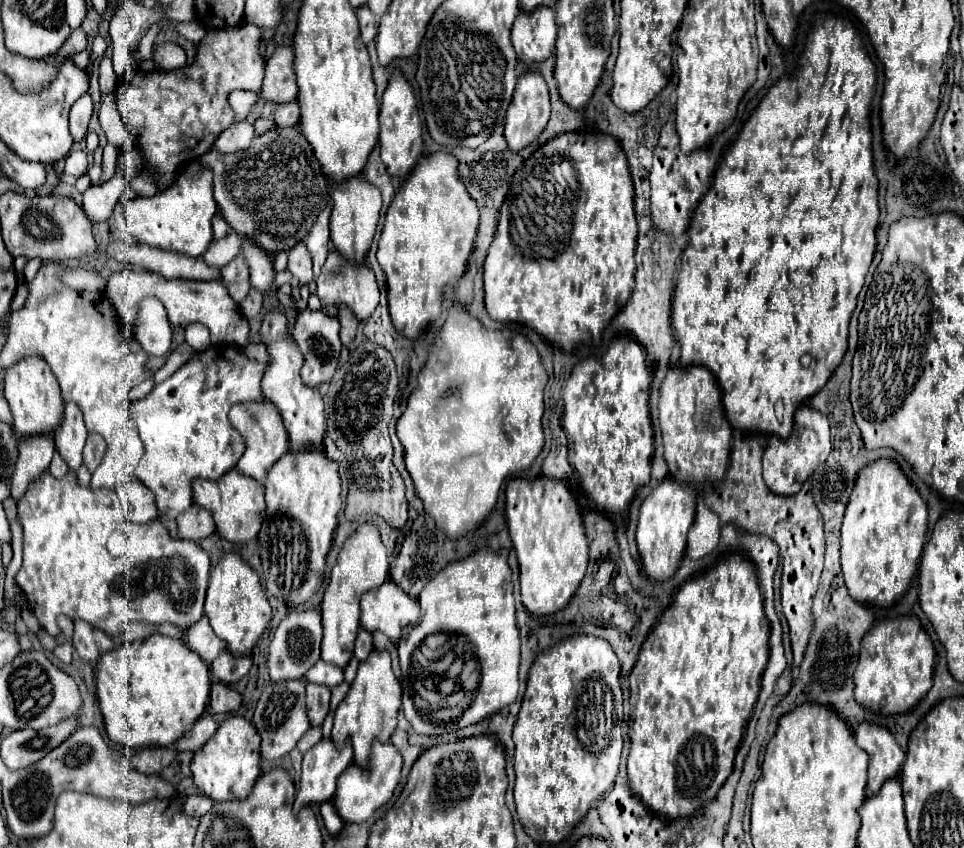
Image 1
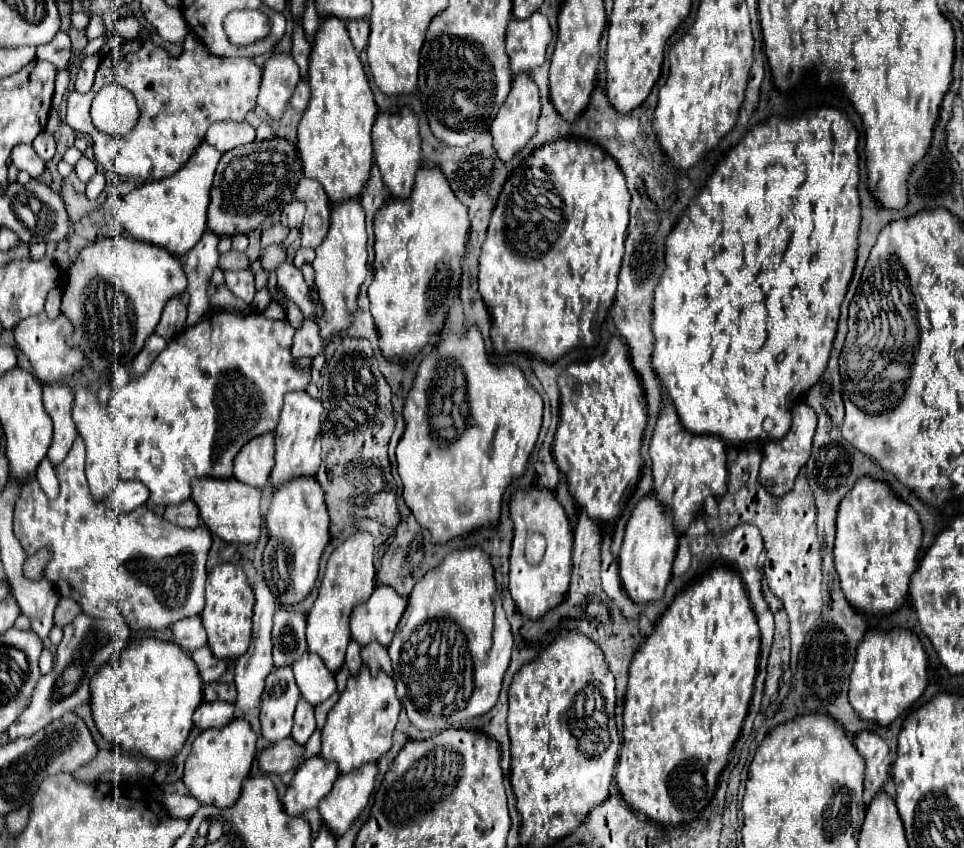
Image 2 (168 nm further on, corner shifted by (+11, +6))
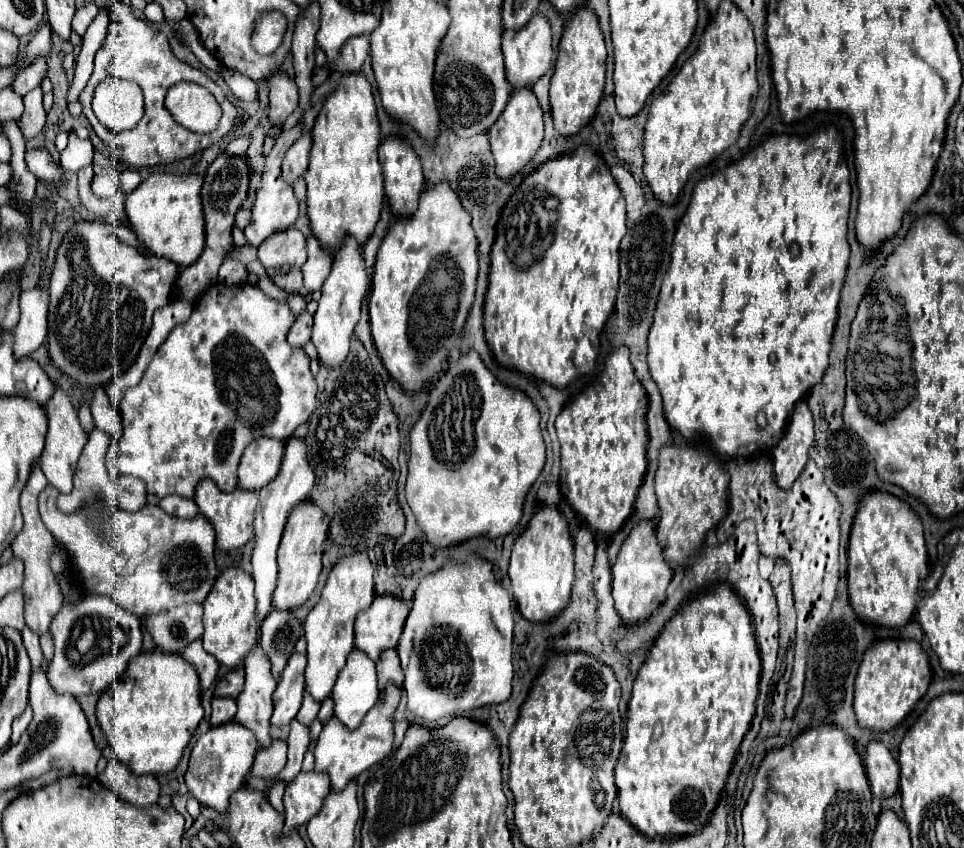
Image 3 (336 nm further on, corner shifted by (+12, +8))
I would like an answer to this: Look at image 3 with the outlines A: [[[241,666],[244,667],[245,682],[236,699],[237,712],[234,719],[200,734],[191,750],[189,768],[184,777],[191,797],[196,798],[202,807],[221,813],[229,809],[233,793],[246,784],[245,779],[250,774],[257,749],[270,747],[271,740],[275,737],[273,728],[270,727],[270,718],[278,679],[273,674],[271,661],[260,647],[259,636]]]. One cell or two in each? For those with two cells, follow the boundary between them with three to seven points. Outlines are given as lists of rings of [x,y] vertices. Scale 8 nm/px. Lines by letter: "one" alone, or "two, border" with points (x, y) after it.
A: two, border (233, 719), (247, 727), (254, 734), (259, 747)

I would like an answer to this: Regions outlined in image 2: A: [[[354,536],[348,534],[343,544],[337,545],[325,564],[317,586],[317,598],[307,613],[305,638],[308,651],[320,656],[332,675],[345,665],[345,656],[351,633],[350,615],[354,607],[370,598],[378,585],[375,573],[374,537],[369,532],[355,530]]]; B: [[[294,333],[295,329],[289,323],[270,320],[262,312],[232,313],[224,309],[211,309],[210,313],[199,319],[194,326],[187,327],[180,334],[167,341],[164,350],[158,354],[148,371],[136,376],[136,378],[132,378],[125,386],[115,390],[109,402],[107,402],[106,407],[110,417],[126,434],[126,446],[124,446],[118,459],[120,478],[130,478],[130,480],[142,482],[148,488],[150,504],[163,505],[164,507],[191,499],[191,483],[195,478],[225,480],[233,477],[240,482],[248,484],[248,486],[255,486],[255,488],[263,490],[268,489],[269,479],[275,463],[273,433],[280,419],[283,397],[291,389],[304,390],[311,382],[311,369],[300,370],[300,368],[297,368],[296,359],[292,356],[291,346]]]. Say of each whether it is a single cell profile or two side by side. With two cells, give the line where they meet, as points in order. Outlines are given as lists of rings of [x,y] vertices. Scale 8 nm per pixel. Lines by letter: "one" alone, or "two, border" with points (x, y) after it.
A: one
B: two, border (272, 433), (267, 432), (254, 436), (235, 455), (232, 463), (233, 476)

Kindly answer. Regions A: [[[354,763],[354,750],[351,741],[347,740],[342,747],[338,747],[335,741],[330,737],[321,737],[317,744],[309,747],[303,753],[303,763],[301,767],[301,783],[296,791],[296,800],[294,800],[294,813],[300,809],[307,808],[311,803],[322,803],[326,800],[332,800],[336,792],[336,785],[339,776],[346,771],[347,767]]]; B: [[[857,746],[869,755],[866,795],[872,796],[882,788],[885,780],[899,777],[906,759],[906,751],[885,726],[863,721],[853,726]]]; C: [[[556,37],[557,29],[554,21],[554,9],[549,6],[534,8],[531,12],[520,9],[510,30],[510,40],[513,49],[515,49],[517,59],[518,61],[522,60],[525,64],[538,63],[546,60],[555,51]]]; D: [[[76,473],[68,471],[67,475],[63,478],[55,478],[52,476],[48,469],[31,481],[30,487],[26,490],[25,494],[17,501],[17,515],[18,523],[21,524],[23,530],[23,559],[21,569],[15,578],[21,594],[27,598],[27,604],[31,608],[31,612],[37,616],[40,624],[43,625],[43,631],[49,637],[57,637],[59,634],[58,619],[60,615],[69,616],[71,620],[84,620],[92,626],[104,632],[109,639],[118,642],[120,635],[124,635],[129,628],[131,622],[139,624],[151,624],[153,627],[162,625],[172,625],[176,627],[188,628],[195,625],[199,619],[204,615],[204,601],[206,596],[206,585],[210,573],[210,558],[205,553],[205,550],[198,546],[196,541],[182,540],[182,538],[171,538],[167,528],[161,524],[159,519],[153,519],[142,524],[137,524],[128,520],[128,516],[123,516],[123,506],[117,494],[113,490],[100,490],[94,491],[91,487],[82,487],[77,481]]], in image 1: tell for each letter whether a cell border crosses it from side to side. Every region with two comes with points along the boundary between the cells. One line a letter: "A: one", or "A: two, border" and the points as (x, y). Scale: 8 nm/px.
A: one
B: one
C: one
D: one

